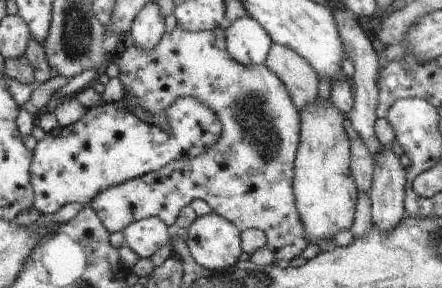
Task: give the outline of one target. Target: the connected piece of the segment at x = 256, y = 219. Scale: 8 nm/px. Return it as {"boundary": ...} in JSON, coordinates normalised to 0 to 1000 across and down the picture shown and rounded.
{"boundary":[[[493,90],[480,108],[446,108],[446,111],[419,111],[414,101],[405,104],[400,94],[387,108],[387,115],[376,115],[371,135],[360,149],[353,170],[339,177],[321,177],[308,160],[290,163],[283,174],[269,174],[262,198],[262,219],[271,236],[274,257],[265,267],[278,295],[278,337],[265,351],[276,372],[292,378],[290,358],[283,340],[299,340],[317,378],[324,378],[328,392],[342,399],[348,434],[357,438],[364,451],[380,448],[378,434],[378,392],[373,378],[382,372],[385,358],[394,351],[400,337],[410,333],[432,333],[432,340],[446,344],[457,354],[477,389],[495,413],[500,434],[498,476],[491,483],[489,503],[482,503],[477,521],[446,538],[428,556],[403,556],[385,563],[382,573],[369,580],[364,590],[339,597],[337,604],[324,608],[319,618],[308,618],[294,625],[292,632],[274,635],[265,646],[253,646],[244,660],[229,663],[208,701],[206,722],[224,747],[224,760],[233,767],[238,792],[253,809],[278,809],[283,795],[321,764],[324,757],[337,757],[344,750],[360,753],[380,785],[389,785],[400,757],[400,740],[410,729],[410,719],[423,715],[432,698],[441,691],[452,691],[462,698],[477,726],[482,743],[505,753],[516,774],[523,774],[541,806],[548,799],[581,795],[597,813],[602,833],[602,858],[613,878],[618,878],[620,903],[613,917],[620,917],[633,934],[652,927],[652,910],[658,892],[676,889],[681,872],[697,851],[692,844],[688,806],[683,802],[681,774],[676,771],[665,694],[658,667],[661,642],[661,597],[663,566],[670,538],[670,514],[674,510],[674,472],[676,472],[676,434],[679,403],[670,375],[656,358],[654,330],[645,319],[636,281],[627,267],[597,233],[597,226],[572,226],[552,233],[536,222],[523,198],[518,198],[507,135],[507,90]]]}

